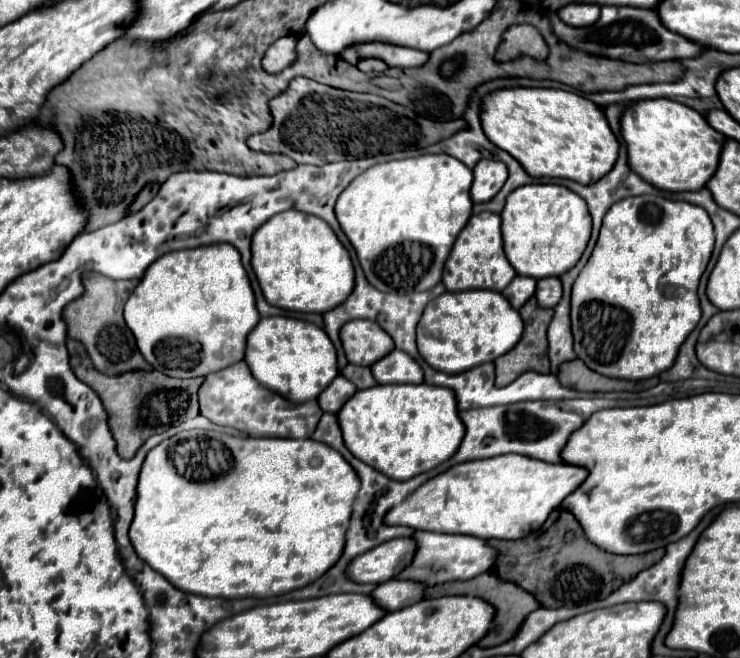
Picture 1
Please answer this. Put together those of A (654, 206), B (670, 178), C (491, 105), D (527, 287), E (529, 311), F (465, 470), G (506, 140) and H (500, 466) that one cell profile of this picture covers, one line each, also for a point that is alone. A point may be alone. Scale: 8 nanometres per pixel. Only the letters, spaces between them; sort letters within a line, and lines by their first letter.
A
B
C G
D
E
F H

